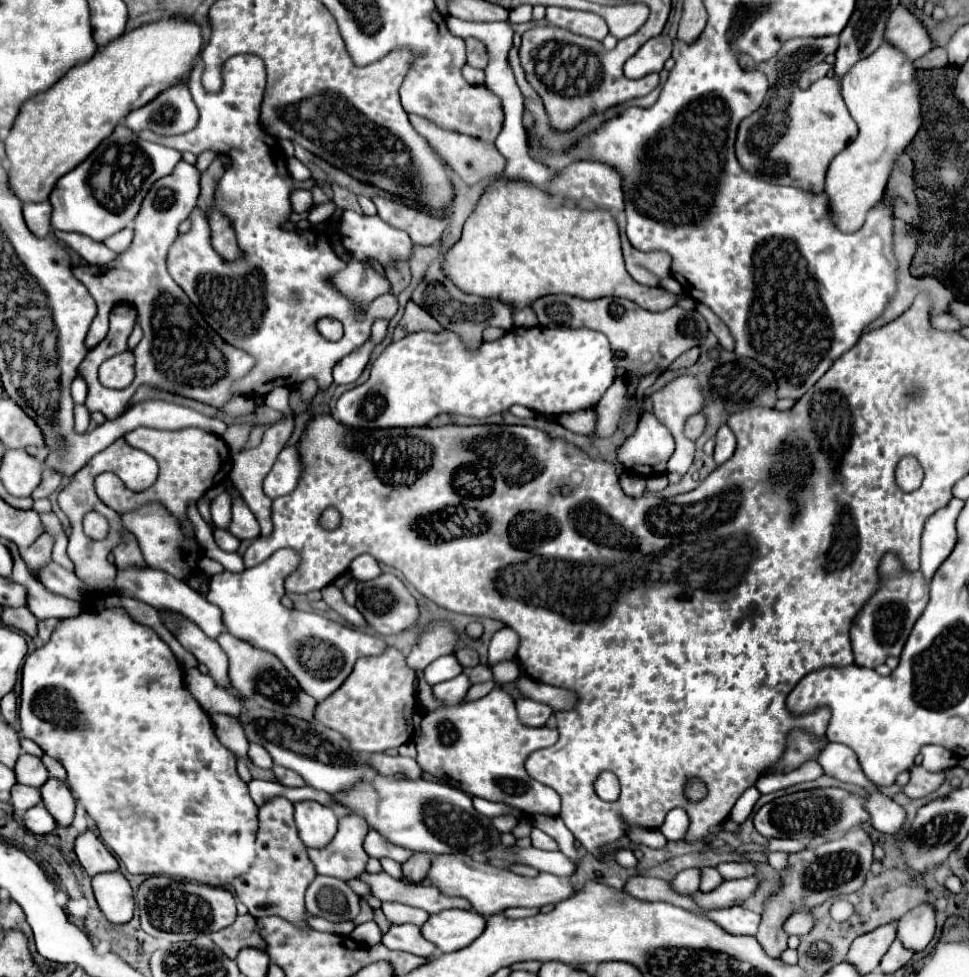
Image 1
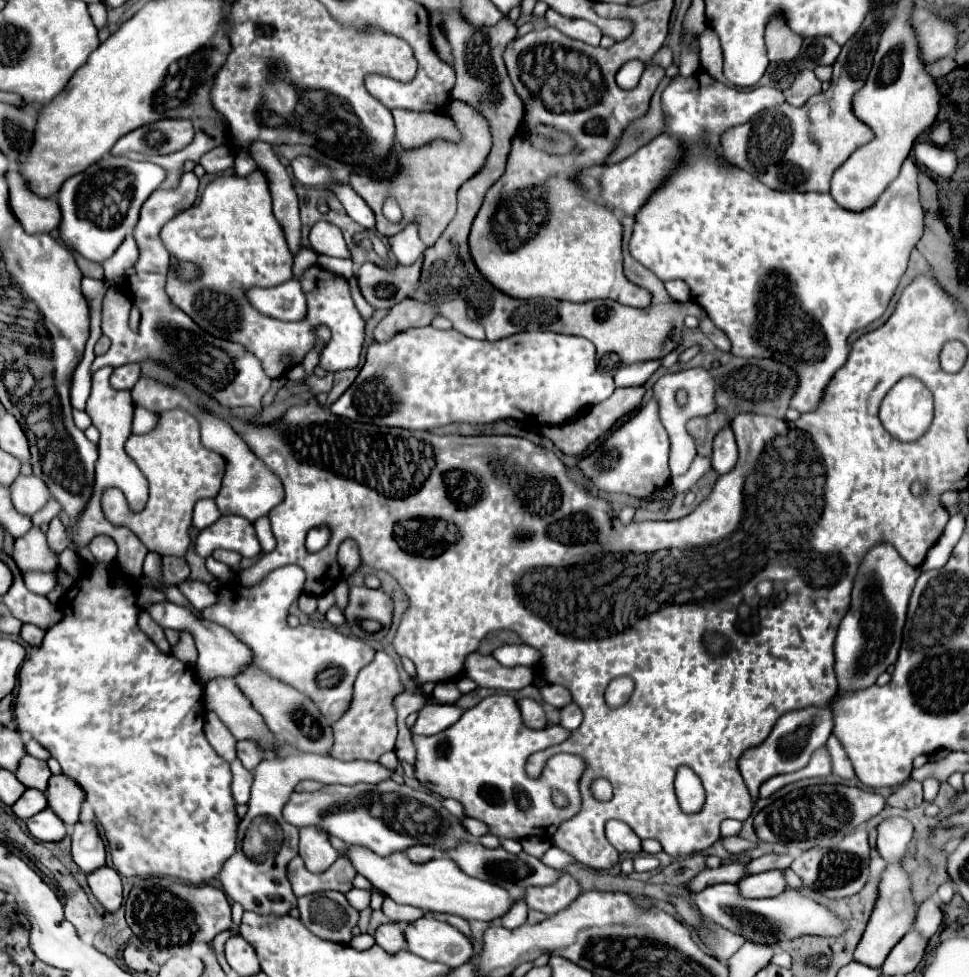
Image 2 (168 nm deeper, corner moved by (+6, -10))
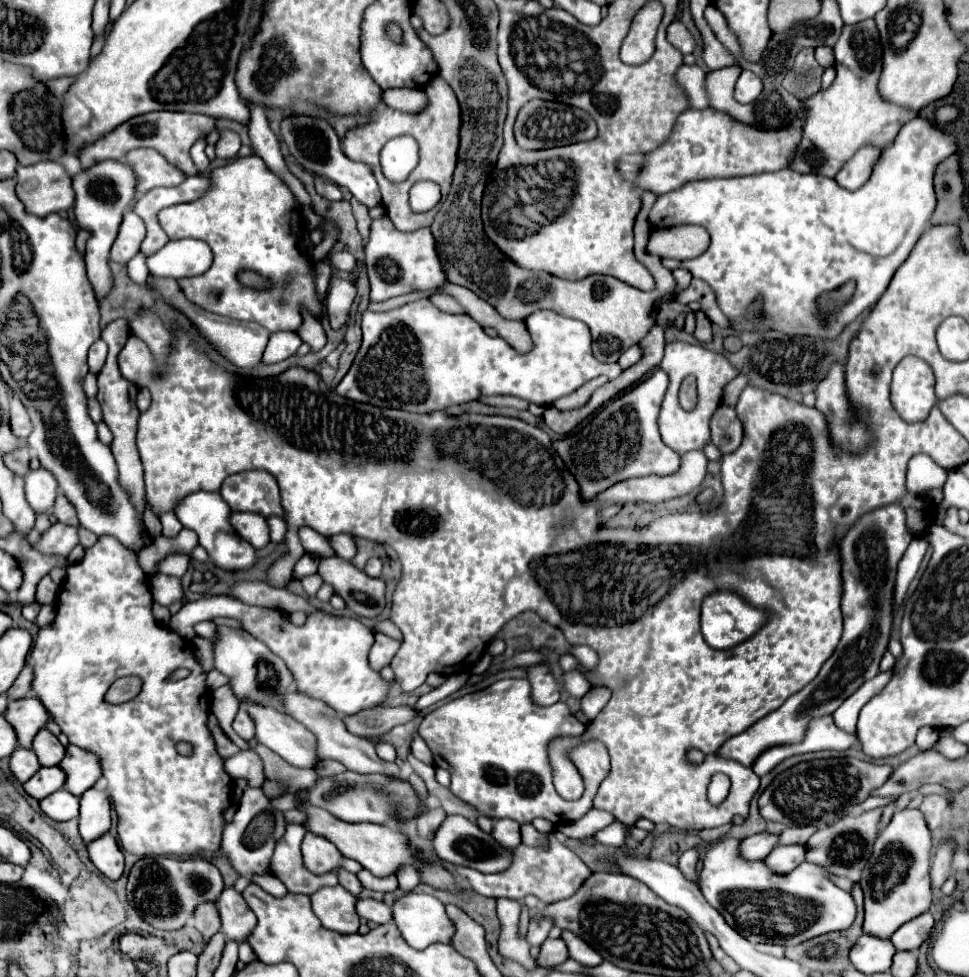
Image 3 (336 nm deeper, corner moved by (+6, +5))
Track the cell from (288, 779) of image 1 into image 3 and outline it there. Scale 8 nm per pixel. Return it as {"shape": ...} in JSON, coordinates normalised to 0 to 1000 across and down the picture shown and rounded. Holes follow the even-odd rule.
{"shape":[[[332,778],[326,786],[326,790],[330,794],[347,794],[347,792],[353,792],[357,790],[357,784],[353,780],[347,780],[347,778]]]}

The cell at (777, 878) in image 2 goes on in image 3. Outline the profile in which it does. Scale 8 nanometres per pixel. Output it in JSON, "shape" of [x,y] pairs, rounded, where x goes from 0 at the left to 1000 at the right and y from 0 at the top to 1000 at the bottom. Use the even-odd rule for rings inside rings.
{"shape":[[[813,864],[801,866],[788,880],[793,880],[793,888],[799,893],[817,893],[817,888],[826,886],[832,880],[830,864]]]}

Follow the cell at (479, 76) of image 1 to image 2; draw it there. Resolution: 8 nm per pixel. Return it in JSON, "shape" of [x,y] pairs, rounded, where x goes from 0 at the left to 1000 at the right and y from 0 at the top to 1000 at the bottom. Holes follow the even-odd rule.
{"shape":[[[445,27],[444,35],[446,38],[446,43],[448,49],[450,50],[451,54],[454,56],[454,59],[458,61],[462,67],[465,69],[467,68],[467,57],[466,52],[463,44],[461,43],[460,39],[458,38],[455,30],[453,27]]]}

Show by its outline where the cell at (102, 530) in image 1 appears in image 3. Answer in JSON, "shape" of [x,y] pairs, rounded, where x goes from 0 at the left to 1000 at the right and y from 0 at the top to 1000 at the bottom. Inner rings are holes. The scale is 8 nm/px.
{"shape":[[[116,549],[101,551],[83,575],[70,579],[64,602],[58,635],[41,643],[31,667],[35,680],[33,708],[45,716],[45,723],[54,729],[56,739],[62,741],[72,762],[103,774],[105,790],[111,798],[109,809],[122,831],[126,870],[140,876],[198,876],[204,872],[223,872],[233,845],[231,827],[237,823],[239,796],[231,788],[231,778],[223,770],[221,755],[213,743],[217,729],[213,690],[202,676],[198,659],[159,635],[153,590],[149,590],[147,581],[140,577],[140,567],[122,553],[116,553]],[[184,684],[194,684],[196,692],[175,696],[175,690]],[[126,692],[142,692],[147,696],[144,710],[130,721],[107,719],[114,700]],[[184,759],[196,759],[200,770],[188,774],[182,768]]]}

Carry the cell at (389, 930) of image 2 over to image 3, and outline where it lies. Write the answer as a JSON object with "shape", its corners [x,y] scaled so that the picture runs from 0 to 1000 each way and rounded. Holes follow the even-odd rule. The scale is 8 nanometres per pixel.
{"shape":[[[369,919],[367,921],[367,933],[372,940],[378,940],[378,942],[384,942],[388,946],[400,946],[405,944],[405,931],[392,923],[392,921],[386,921],[386,919]]]}

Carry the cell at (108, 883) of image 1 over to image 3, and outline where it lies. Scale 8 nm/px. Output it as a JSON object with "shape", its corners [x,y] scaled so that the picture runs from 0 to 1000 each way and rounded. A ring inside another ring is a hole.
{"shape":[[[109,852],[103,858],[93,862],[91,874],[93,874],[93,880],[97,882],[97,886],[114,901],[122,901],[126,897],[128,872],[124,870],[120,858],[114,852]]]}

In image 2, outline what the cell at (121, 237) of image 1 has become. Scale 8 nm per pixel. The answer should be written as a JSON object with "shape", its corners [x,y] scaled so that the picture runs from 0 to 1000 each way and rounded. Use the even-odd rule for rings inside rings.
{"shape":[[[132,241],[126,251],[118,257],[118,261],[114,265],[109,265],[105,269],[107,273],[107,286],[116,292],[116,294],[124,294],[130,288],[130,279],[136,275],[136,271],[142,265],[142,257],[140,257],[140,249],[138,243]]]}

